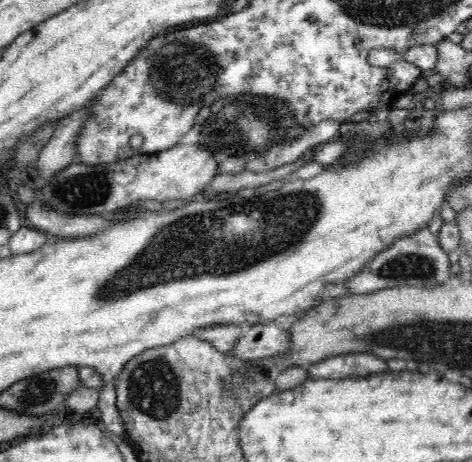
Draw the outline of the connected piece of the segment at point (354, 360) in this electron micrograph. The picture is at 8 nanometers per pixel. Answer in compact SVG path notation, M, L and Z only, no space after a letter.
M348 353L325 358L306 367L309 378L345 379L390 371L386 359L368 353Z

